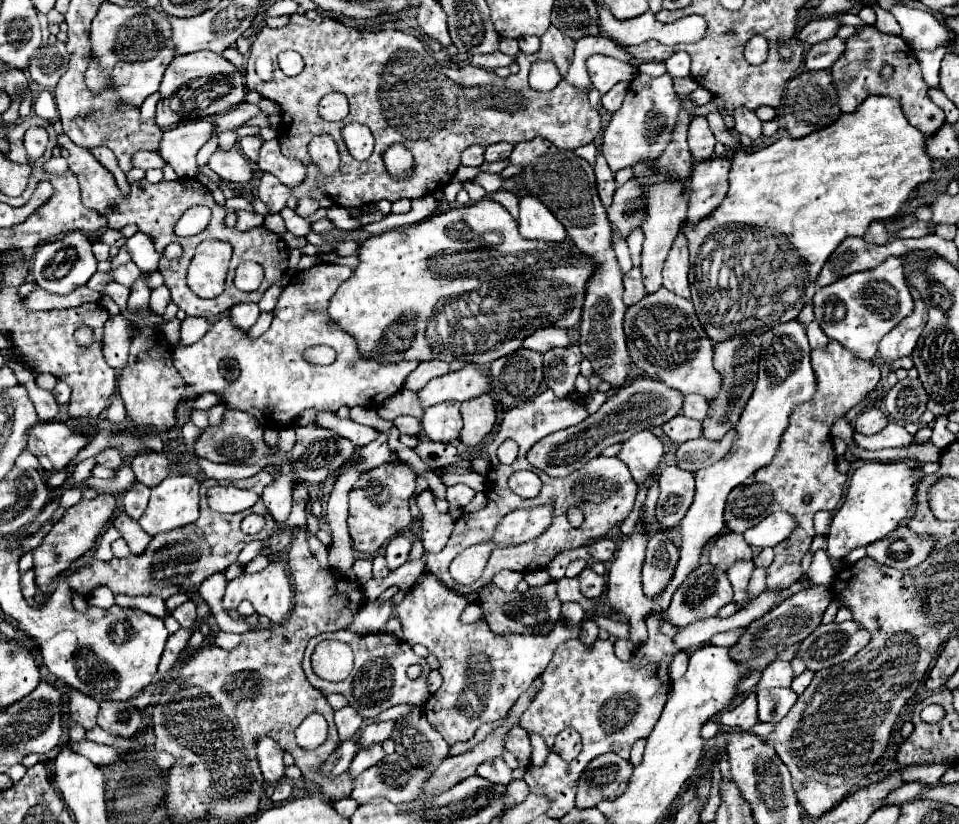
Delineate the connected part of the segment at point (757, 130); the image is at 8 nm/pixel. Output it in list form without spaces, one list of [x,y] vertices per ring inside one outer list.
[[[737,109],[733,113],[733,119],[735,119],[735,131],[739,135],[747,135],[751,137],[753,141],[761,137],[761,121],[757,119],[755,111],[749,111],[749,109]]]

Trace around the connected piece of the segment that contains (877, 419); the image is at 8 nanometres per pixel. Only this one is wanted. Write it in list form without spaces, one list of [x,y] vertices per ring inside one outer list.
[[[875,407],[865,409],[855,419],[855,431],[861,435],[875,435],[875,433],[883,431],[885,425],[887,425],[887,415]]]

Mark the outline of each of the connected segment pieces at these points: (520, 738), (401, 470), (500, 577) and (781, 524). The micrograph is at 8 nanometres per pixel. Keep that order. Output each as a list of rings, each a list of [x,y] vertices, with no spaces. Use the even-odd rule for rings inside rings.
[[[513,725],[505,735],[505,751],[511,751],[521,769],[527,769],[531,765],[531,739],[529,733],[521,725]]]
[[[397,461],[375,467],[365,473],[365,487],[353,487],[349,491],[349,535],[353,539],[353,547],[363,553],[379,551],[393,535],[401,533],[411,523],[409,499],[415,491],[415,475],[413,471]]]
[[[499,571],[495,577],[493,577],[493,583],[503,589],[503,591],[515,591],[517,583],[523,579],[523,573],[515,573],[515,571]]]
[[[783,511],[765,517],[761,523],[743,533],[745,541],[753,547],[775,547],[785,541],[795,527],[795,519]]]

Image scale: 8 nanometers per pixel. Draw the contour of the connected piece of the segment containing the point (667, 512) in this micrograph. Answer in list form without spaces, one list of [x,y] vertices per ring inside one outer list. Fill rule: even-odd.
[[[677,465],[665,467],[659,475],[659,491],[661,491],[657,499],[659,523],[663,525],[663,529],[679,525],[693,501],[695,493],[693,473],[683,471]]]

